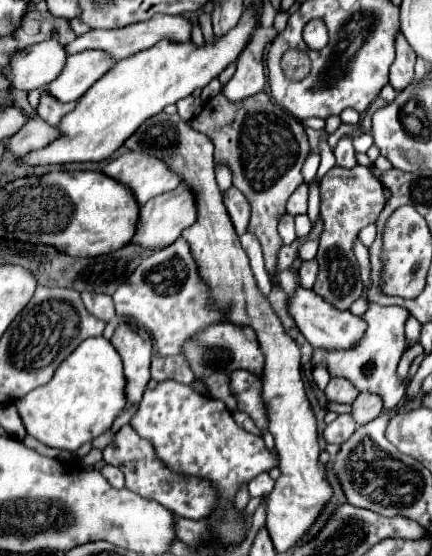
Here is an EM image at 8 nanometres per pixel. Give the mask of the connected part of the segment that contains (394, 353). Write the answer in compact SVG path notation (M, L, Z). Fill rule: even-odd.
M370 303L368 311L362 315L368 323L368 329L362 337L362 341L352 351L326 351L326 349L314 349L312 363L326 363L332 377L346 377L354 383L358 391L370 391L384 399L384 407L392 409L396 407L404 393L406 383L398 379L396 367L404 353L404 325L410 317L410 311L406 307L382 307L376 303Z

